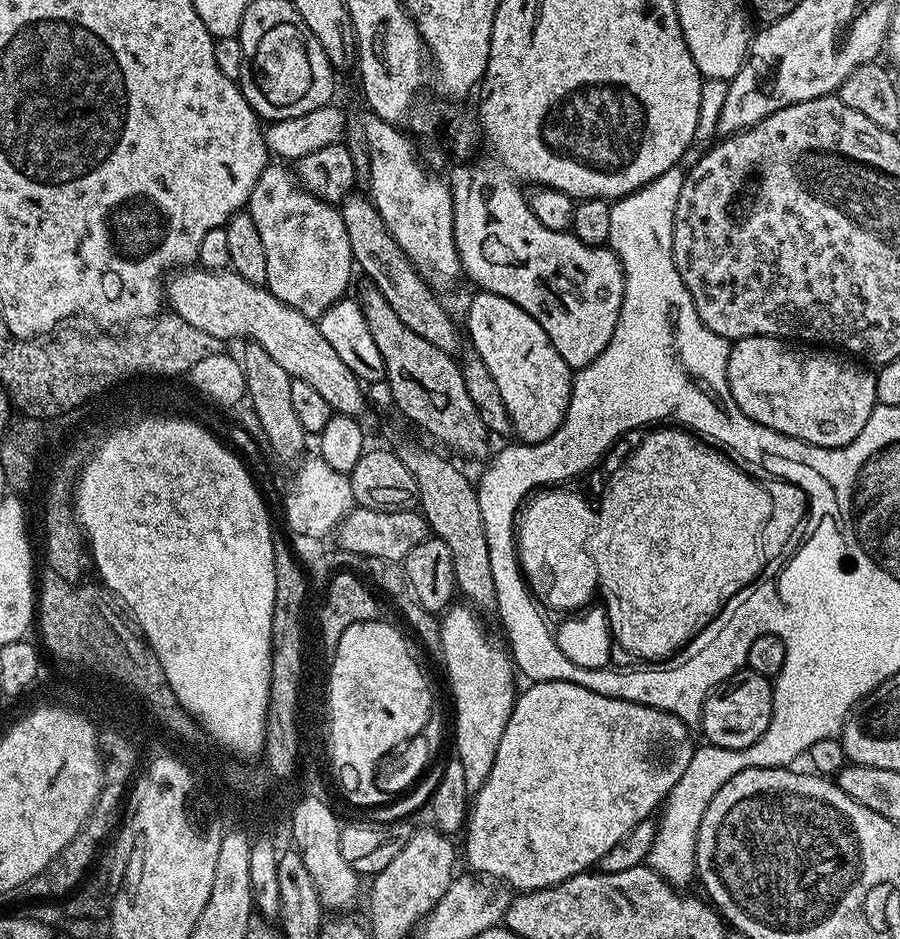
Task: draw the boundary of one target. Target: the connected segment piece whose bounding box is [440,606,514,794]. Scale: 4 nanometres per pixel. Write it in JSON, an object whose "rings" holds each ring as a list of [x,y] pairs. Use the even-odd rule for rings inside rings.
{"rings":[[[449,607],[442,616],[440,625],[440,637],[444,647],[442,662],[451,667],[456,696],[459,696],[460,729],[454,739],[455,755],[462,762],[462,770],[466,770],[466,790],[470,794],[476,794],[488,781],[496,751],[502,742],[502,734],[512,713],[514,664],[507,651],[502,652],[494,648],[487,640],[469,607],[456,607]]]}

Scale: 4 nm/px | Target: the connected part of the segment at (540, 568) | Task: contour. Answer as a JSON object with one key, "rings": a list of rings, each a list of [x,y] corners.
{"rings":[[[566,489],[541,491],[525,505],[518,522],[517,545],[520,566],[537,599],[572,612],[585,607],[600,584],[595,543],[598,514],[580,495]]]}

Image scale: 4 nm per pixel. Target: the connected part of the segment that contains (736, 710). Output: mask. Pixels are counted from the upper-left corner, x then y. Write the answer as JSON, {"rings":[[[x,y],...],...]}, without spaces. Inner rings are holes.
{"rings":[[[751,670],[727,681],[719,690],[713,691],[704,703],[703,739],[718,748],[748,748],[758,742],[758,738],[762,738],[770,726],[773,691],[774,684],[769,677],[759,676]]]}

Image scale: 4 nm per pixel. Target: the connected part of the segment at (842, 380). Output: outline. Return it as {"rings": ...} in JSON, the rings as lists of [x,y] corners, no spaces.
{"rings":[[[747,336],[737,340],[728,350],[728,385],[730,386],[730,394],[734,398],[734,402],[738,402],[742,414],[746,414],[751,420],[766,426],[770,430],[781,432],[784,436],[789,436],[814,446],[845,448],[850,442],[854,442],[854,438],[858,438],[858,434],[862,434],[862,426],[866,426],[870,414],[876,409],[876,377],[871,371],[867,372],[869,369],[863,363],[853,362],[851,359],[848,359],[849,361],[839,360],[838,357],[831,356],[828,352],[831,351],[821,350],[816,346],[801,346],[799,343],[789,342],[779,336]]]}

